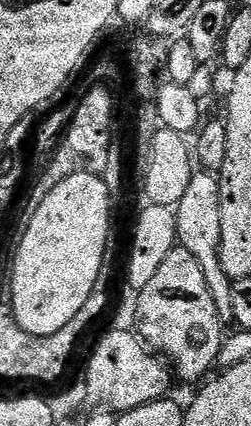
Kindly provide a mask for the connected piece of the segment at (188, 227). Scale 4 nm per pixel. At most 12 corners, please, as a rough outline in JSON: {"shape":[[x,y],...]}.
{"shape":[[194,172],[175,206],[180,248],[199,259],[222,322],[234,320],[221,262],[221,183]]}

